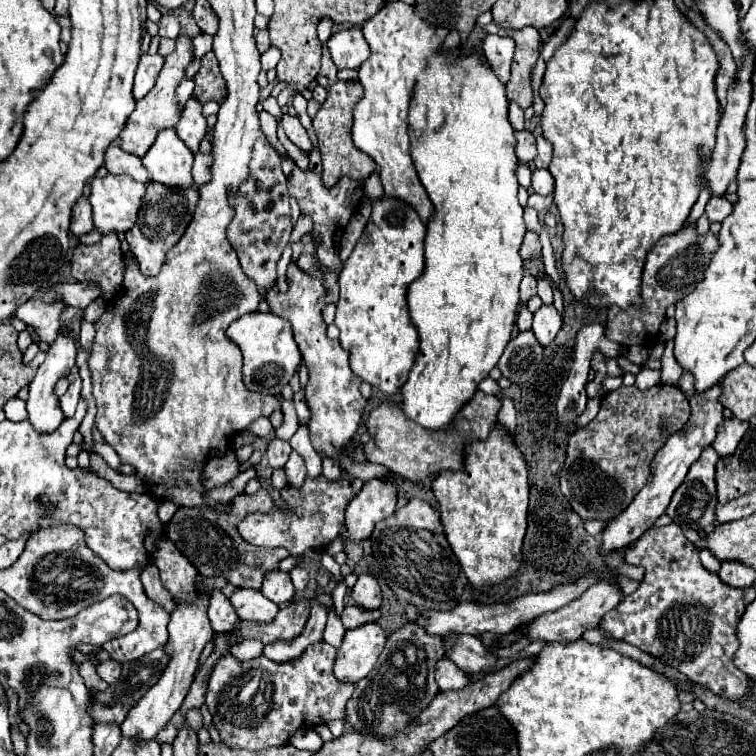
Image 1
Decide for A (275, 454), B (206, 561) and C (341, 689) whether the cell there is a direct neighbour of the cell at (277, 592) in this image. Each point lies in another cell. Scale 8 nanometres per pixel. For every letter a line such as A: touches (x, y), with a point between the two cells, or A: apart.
A: apart
B: touches (265, 576)
C: apart

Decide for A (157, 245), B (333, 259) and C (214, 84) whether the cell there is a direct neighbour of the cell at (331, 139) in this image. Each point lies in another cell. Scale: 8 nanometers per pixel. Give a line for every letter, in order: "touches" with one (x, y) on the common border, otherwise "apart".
A: apart
B: touches (338, 181)
C: apart

